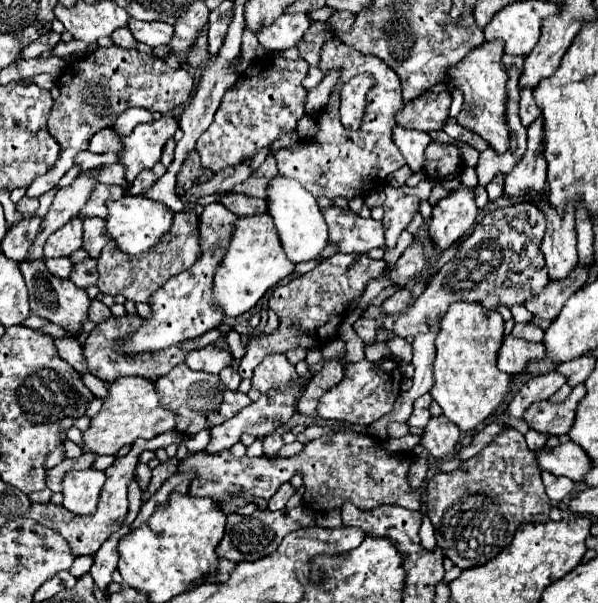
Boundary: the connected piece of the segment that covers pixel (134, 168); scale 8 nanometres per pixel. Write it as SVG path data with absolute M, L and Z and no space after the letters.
M164 115L160 121L136 125L134 131L124 137L124 151L120 151L120 163L126 167L126 179L132 183L142 169L160 161L162 149L168 139L178 131L178 117Z

